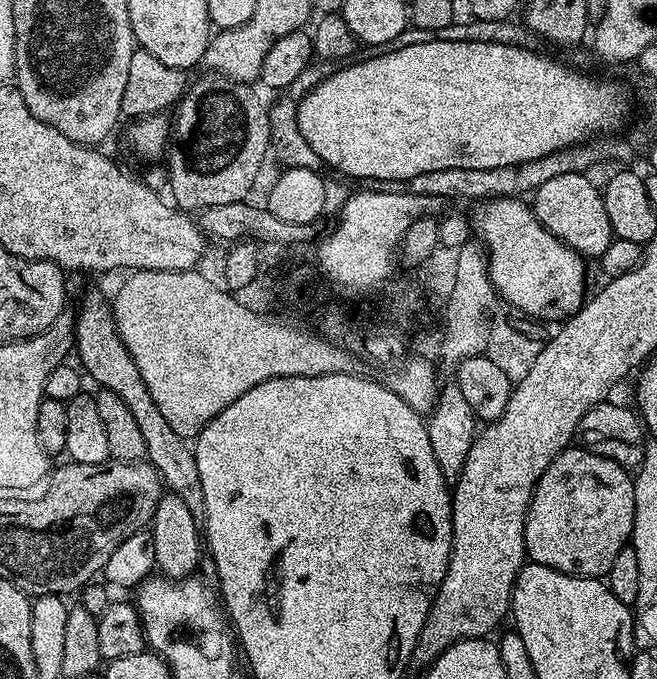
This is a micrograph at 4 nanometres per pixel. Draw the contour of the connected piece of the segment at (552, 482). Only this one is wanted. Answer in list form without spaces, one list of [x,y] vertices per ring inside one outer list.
[[[569,446],[550,462],[536,484],[524,523],[524,551],[534,564],[545,564],[571,576],[607,577],[618,550],[626,547],[636,527],[636,486],[629,469],[587,448]]]

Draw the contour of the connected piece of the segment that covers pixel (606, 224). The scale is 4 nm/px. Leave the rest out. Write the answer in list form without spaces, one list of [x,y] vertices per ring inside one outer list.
[[[583,172],[558,174],[558,178],[550,178],[550,182],[542,182],[542,186],[536,188],[530,207],[538,222],[542,222],[542,226],[546,226],[554,238],[585,258],[599,258],[606,254],[606,246],[612,244],[614,237],[601,189],[595,188],[588,178]]]

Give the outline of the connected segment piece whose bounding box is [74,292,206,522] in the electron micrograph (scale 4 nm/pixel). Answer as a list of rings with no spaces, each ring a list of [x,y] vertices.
[[[96,292],[90,293],[81,302],[80,313],[75,313],[74,352],[80,355],[79,367],[87,375],[89,372],[100,386],[118,394],[126,402],[130,414],[134,414],[138,422],[138,430],[142,430],[142,439],[146,441],[147,463],[155,466],[167,491],[182,498],[196,521],[203,522],[206,518],[206,494],[202,494],[202,478],[198,478],[198,462],[193,445],[185,437],[174,434],[170,422],[166,422],[154,398],[150,398],[150,390],[146,390],[146,382],[142,382],[142,374],[116,328],[113,305],[109,301],[107,304]]]

